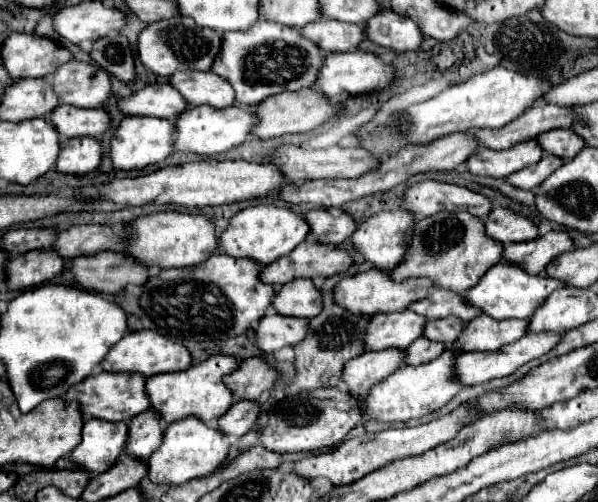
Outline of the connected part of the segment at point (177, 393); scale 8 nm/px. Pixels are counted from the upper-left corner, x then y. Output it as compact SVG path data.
M211 356L201 364L193 364L183 372L169 372L169 374L155 374L153 378L147 378L147 394L151 400L151 408L167 422L177 422L187 416L197 416L203 422L213 422L219 416L227 412L227 408L233 404L231 390L223 384L223 376L231 374L239 366L239 360L233 356Z

